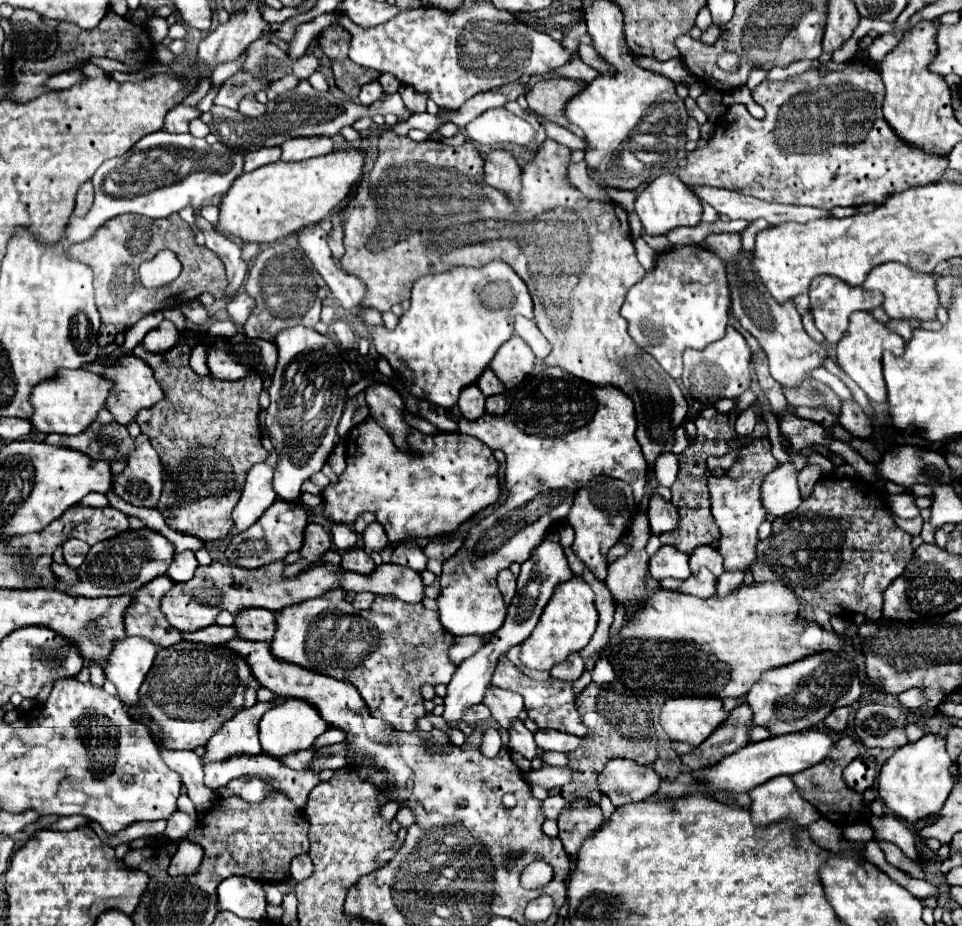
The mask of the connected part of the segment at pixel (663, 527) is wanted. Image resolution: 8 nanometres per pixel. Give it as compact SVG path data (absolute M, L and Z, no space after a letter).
M653 492L651 498L649 498L647 518L649 518L651 532L659 536L663 532L669 532L669 530L675 530L677 528L679 514L677 514L677 508L671 502L663 500L657 492Z

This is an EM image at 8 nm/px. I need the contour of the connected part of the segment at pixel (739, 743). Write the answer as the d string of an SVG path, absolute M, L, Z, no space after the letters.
M741 704L729 712L729 718L701 746L691 754L681 756L681 762L693 772L713 766L717 760L733 754L733 750L739 750L749 742L749 726L753 726L751 710L747 704Z

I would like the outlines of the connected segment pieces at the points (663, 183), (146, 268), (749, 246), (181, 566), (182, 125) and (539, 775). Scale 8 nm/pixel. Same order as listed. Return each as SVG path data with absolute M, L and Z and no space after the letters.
M663 174L655 178L635 200L635 212L643 224L643 230L651 236L667 234L677 226L695 226L701 222L701 202L695 192L677 178L677 174Z
M159 252L149 262L139 266L139 280L143 286L163 286L173 282L181 272L181 264L173 252Z
M755 220L755 222L749 224L743 232L739 232L739 234L741 234L741 246L743 246L743 250L745 250L745 252L747 252L747 250L753 250L757 232L759 232L759 230L765 230L765 228L769 228L769 226L771 226L771 224L763 222L763 220Z
M185 550L181 554L175 554L169 570L167 570L167 576L179 584L179 582L187 582L193 574L195 574L195 568L197 568L197 560L195 560L195 554L191 550Z
M175 106L173 110L167 112L167 118L165 118L165 126L163 130L165 132L175 132L175 134L181 134L181 132L189 132L189 122L193 118L199 118L201 112L197 108L191 108L191 106Z
M543 766L535 772L529 774L529 778L537 784L541 784L545 790L551 790L555 786L565 786L571 782L571 776L573 776L573 770L569 766L565 768L555 768L555 766Z

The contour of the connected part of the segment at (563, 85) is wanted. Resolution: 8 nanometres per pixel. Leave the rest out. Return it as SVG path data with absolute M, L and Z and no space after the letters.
M543 78L531 90L527 90L525 98L529 110L533 110L539 118L547 122L555 122L559 126L567 126L569 122L563 116L563 104L577 92L581 92L585 82L573 82L567 78Z

